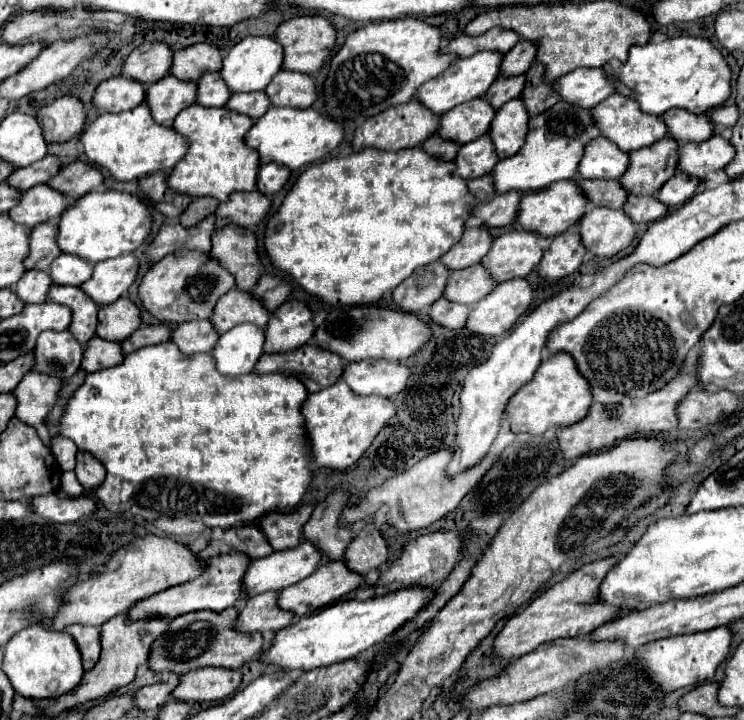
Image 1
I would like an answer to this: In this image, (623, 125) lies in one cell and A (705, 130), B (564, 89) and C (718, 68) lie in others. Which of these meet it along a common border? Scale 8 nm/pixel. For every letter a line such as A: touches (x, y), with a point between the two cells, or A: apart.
A: touches (664, 124)
B: touches (602, 99)
C: touches (639, 107)

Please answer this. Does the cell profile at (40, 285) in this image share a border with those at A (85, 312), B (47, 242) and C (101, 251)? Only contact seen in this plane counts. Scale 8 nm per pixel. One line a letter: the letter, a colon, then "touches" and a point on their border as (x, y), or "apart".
A: touches (47, 292)
B: touches (36, 268)
C: apart

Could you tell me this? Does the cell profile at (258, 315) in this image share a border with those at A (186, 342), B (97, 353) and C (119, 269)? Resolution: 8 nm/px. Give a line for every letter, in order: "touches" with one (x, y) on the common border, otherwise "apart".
A: touches (212, 327)
B: apart
C: apart

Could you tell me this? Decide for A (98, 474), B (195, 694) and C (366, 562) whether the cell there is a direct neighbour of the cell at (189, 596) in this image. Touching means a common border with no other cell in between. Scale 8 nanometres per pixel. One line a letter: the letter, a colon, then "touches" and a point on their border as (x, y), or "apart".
A: apart
B: apart
C: apart

